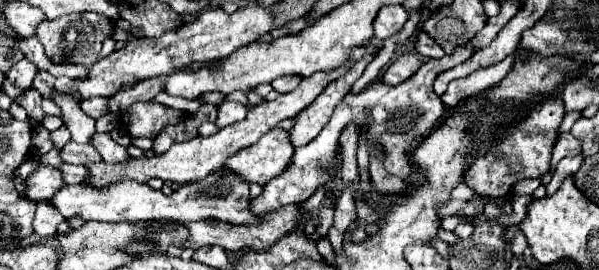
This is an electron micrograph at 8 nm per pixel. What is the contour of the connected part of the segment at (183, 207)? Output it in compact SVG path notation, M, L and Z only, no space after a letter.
M219 168L205 178L183 184L177 188L171 196L165 196L159 190L149 188L147 184L139 182L119 182L119 184L109 184L103 188L95 188L89 184L79 184L79 186L63 186L51 202L59 208L59 212L69 220L71 216L81 216L85 222L97 220L97 222L149 222L149 220L175 220L175 222L197 222L203 218L219 218L227 222L257 222L262 217L255 218L251 210L247 210L249 202L249 182L227 170Z

